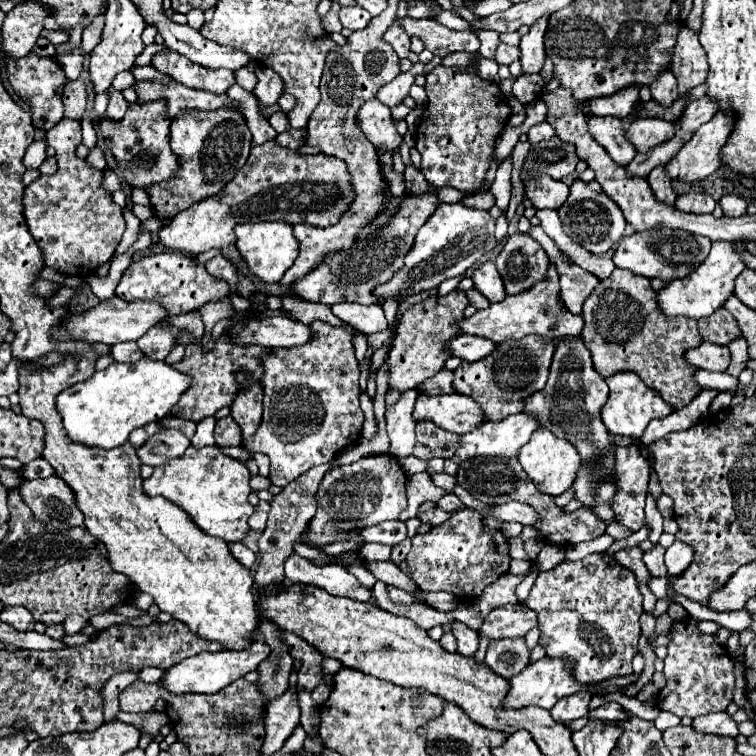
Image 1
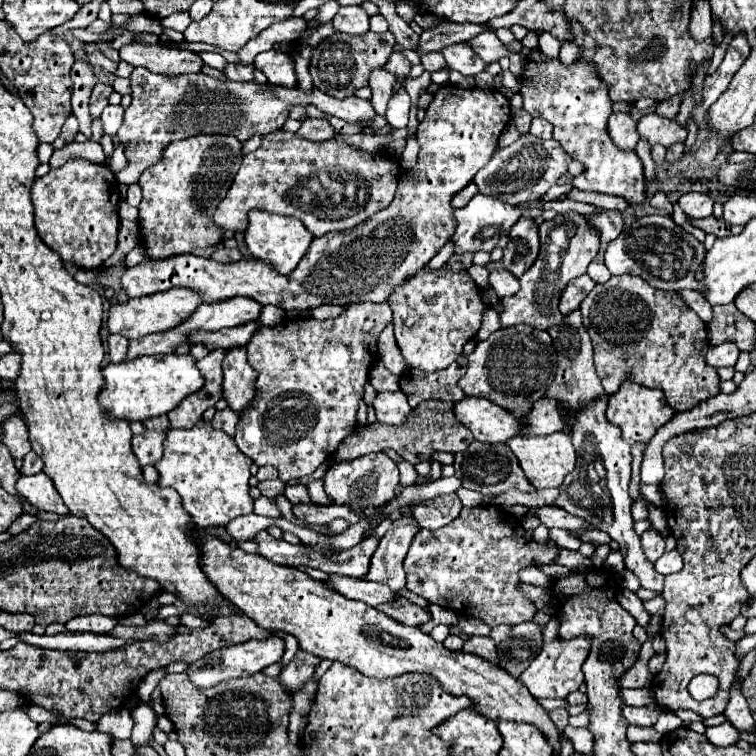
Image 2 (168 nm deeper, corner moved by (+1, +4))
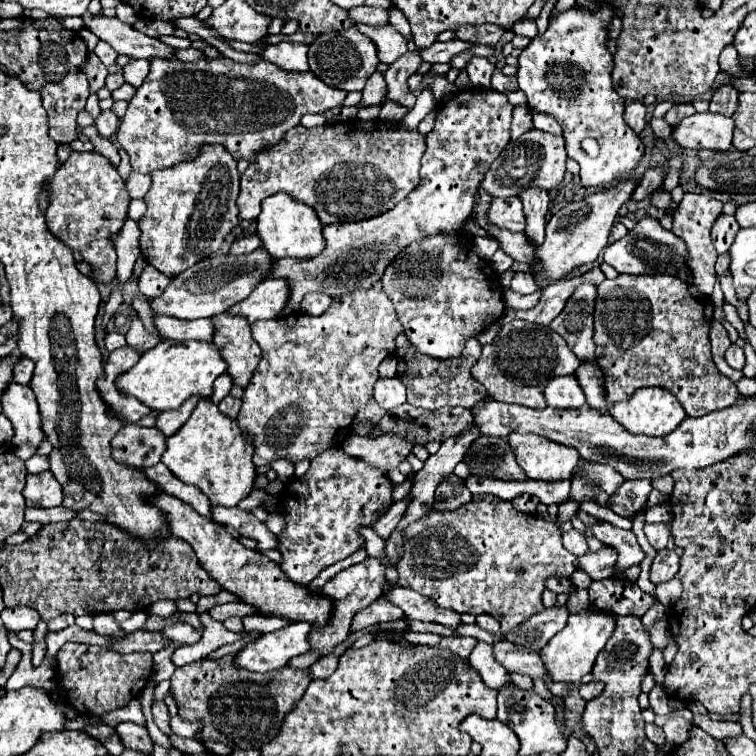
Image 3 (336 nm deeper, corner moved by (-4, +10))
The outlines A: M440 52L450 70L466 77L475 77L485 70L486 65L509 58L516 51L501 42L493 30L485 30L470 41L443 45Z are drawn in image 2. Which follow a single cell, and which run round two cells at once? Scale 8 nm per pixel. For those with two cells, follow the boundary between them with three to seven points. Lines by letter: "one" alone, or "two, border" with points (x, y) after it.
A: two, border (469, 41), (468, 43), (473, 50), (486, 64)

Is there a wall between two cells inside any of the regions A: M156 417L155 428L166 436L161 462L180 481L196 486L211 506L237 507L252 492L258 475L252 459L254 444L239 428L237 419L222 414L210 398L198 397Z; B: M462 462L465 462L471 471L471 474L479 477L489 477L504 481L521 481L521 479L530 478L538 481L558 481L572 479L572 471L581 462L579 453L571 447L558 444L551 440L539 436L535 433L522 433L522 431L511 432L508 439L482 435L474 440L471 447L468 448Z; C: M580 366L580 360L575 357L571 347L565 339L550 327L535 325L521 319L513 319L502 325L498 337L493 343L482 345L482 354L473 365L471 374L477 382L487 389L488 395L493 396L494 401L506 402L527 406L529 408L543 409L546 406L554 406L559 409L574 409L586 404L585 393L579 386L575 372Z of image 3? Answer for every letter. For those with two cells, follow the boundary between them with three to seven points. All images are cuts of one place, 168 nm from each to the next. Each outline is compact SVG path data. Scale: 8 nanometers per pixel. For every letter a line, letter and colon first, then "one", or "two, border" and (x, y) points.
A: two, border (199, 398), (180, 428), (166, 437)
B: two, border (508, 439), (507, 442), (515, 461), (526, 476)
C: two, border (573, 375), (555, 376), (544, 386), (543, 395), (548, 405)

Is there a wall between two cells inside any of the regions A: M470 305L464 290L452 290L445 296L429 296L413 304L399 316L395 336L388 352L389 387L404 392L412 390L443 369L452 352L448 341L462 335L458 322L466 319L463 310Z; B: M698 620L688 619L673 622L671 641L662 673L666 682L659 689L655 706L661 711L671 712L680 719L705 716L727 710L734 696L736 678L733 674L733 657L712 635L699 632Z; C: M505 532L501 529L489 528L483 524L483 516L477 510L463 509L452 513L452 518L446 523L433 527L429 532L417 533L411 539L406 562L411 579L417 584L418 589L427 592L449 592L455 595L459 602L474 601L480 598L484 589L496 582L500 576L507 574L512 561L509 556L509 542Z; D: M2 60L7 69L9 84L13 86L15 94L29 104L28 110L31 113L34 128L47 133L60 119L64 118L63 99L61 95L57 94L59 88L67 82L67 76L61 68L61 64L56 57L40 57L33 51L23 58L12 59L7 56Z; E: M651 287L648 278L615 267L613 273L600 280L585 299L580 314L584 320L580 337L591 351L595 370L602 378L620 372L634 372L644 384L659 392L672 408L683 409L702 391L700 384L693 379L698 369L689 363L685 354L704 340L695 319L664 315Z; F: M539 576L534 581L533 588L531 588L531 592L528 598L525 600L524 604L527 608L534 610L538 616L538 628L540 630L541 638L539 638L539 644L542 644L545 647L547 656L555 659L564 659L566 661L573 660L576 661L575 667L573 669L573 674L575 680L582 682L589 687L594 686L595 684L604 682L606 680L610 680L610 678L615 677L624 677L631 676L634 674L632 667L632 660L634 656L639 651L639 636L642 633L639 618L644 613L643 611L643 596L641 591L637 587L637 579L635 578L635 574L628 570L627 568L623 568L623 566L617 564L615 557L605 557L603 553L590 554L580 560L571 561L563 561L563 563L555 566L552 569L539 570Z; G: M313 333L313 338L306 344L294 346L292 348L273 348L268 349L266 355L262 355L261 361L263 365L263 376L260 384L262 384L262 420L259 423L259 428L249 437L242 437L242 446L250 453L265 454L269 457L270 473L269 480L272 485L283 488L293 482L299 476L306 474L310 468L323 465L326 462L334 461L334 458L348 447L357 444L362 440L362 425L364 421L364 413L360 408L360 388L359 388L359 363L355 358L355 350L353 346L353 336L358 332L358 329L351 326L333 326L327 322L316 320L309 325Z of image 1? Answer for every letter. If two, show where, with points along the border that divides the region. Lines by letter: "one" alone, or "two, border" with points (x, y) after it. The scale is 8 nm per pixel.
A: one
B: one
C: one
D: one
E: one
F: one
G: one

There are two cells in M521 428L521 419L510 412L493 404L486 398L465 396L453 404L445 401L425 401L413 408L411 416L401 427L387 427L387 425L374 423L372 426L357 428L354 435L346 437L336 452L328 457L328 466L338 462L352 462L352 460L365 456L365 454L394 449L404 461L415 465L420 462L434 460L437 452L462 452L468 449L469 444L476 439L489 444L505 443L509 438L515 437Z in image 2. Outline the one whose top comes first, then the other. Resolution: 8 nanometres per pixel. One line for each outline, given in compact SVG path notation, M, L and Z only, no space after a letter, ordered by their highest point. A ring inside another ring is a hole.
M465 396L452 405L455 419L479 442L505 443L521 428L521 419L486 398Z
M425 401L413 408L411 416L401 427L387 427L387 425L374 423L372 426L361 426L357 428L354 435L346 437L336 452L328 457L328 466L338 462L352 462L352 460L365 456L365 454L394 449L404 461L415 465L420 462L434 460L437 452L446 451L450 453L462 452L468 449L469 444L475 440L474 435L468 428L459 424L453 413L453 405L445 401Z

